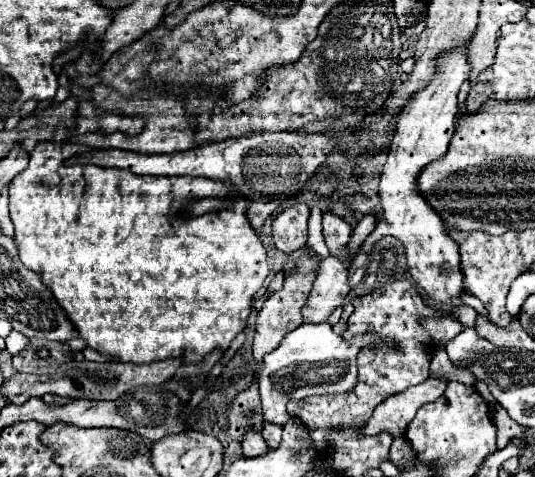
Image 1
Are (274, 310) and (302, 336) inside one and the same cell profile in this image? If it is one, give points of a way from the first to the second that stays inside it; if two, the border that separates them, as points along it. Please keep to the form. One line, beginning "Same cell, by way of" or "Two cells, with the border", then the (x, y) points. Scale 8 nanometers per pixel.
Two cells, with the border (254, 361), (263, 365), (265, 355), (275, 350), (289, 331), (295, 330), (303, 323)

